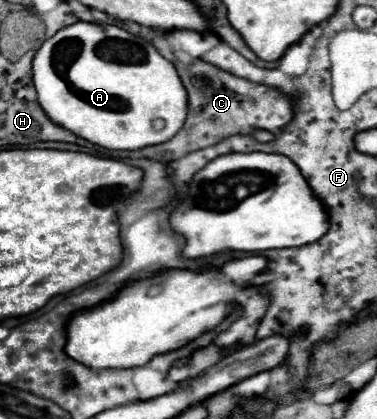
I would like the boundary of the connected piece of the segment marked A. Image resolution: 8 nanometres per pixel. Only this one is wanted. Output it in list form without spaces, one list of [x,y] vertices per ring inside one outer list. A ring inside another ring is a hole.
[[[76,22],[62,28],[40,46],[32,60],[32,72],[38,102],[46,116],[72,134],[108,150],[140,150],[162,144],[164,140],[170,140],[186,120],[188,98],[176,68],[148,40],[114,24],[102,26],[92,22]],[[158,118],[166,122],[162,130],[152,128]]]

